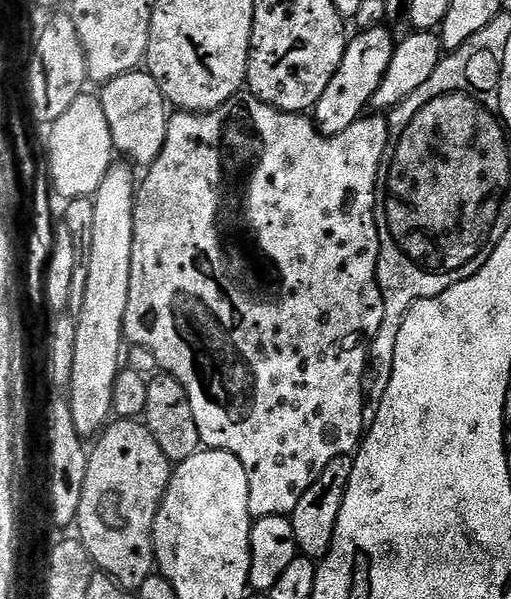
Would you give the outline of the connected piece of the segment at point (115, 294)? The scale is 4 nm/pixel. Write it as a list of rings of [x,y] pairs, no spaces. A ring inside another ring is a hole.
[[[112,162],[105,173],[105,181],[96,189],[93,196],[93,245],[91,254],[86,256],[87,280],[85,281],[85,305],[77,313],[76,353],[73,358],[72,379],[69,384],[69,402],[73,413],[73,425],[77,433],[84,437],[95,437],[108,426],[113,412],[113,385],[121,370],[119,350],[125,347],[123,318],[125,305],[129,305],[129,281],[133,265],[133,213],[135,212],[135,196],[137,194],[137,175],[126,162]]]

